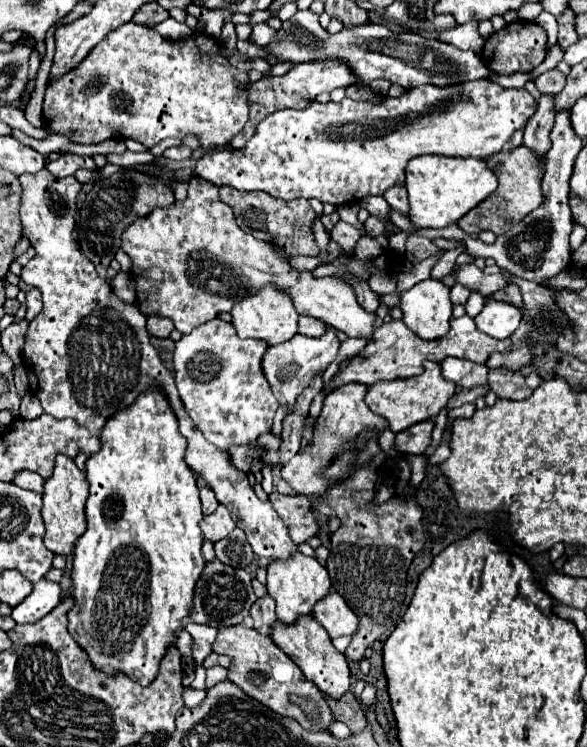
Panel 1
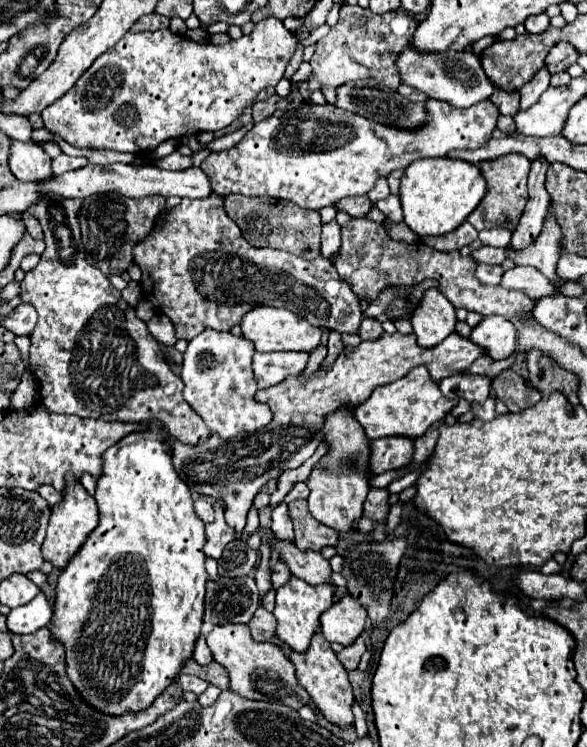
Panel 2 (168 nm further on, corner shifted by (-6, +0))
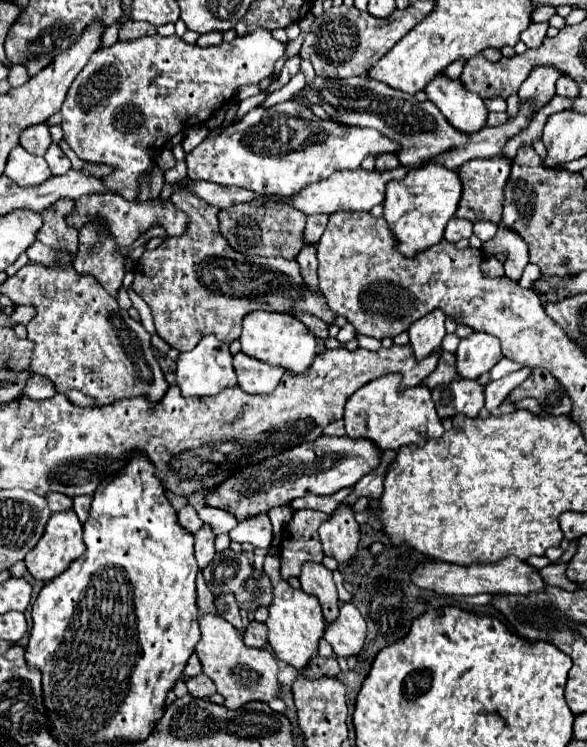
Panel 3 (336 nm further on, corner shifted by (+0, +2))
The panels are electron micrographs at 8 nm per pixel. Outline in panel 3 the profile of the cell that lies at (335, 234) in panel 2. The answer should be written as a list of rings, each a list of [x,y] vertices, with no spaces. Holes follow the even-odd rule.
[[[309,243],[297,255],[297,263],[301,265],[301,275],[309,283],[309,287],[317,285],[317,243]]]

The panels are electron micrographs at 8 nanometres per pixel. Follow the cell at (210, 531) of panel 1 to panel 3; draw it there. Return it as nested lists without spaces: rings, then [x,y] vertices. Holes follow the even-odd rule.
[[[203,525],[197,533],[195,533],[195,557],[199,567],[207,567],[207,563],[213,559],[215,555],[215,533],[209,525]]]

